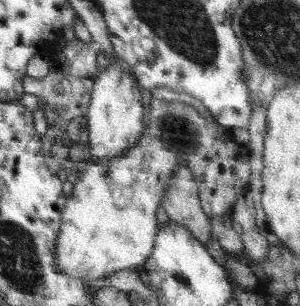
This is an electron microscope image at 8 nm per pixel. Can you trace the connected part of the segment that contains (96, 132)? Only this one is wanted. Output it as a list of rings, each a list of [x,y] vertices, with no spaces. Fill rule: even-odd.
[[[116,62],[110,63],[96,78],[86,115],[91,161],[122,156],[135,146],[142,134],[142,114],[145,113],[142,96],[130,75],[134,74],[124,64]]]

